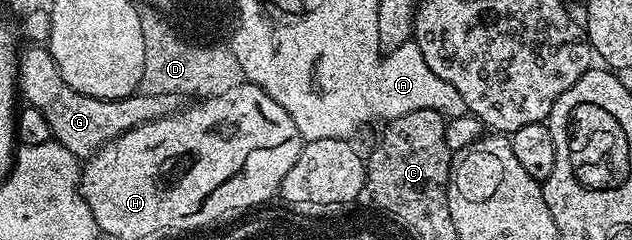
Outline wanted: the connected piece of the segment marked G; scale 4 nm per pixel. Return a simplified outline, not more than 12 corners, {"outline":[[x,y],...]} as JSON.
{"outline":[[50,48],[17,57],[18,92],[74,154],[180,108],[173,94],[116,101],[73,91]]}

